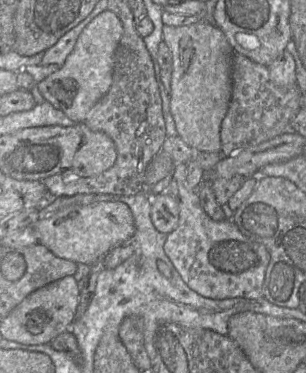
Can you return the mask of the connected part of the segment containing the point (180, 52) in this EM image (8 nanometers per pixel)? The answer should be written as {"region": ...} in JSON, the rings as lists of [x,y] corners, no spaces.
{"region":[[[206,21],[188,26],[164,25],[162,34],[173,60],[169,104],[177,135],[194,152],[220,153],[221,123],[232,96],[234,50],[224,33]]]}

